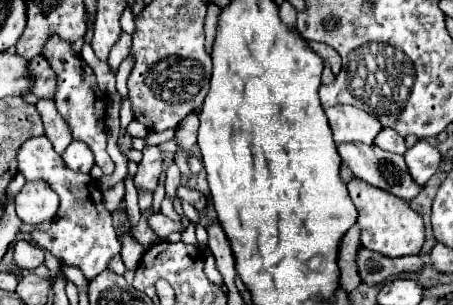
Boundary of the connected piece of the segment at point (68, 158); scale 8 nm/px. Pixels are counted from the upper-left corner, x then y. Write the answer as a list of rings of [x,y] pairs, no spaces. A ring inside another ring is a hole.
[[[72,141],[66,147],[66,151],[62,153],[62,159],[64,159],[64,165],[68,169],[80,171],[80,173],[88,173],[90,167],[94,165],[94,155],[88,149],[88,145],[82,143],[82,141]]]

